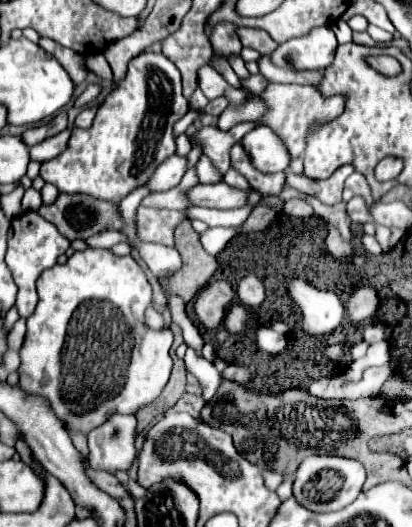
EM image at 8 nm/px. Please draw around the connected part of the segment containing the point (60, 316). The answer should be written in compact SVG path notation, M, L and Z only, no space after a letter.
M109 249L77 251L65 265L55 265L41 275L37 293L39 303L27 319L27 333L19 351L19 387L27 395L47 399L69 435L87 435L113 413L135 415L159 399L173 369L169 355L173 333L167 327L151 329L145 325L145 309L151 305L153 289L133 257L117 257Z

